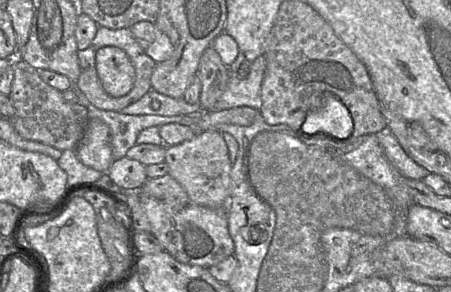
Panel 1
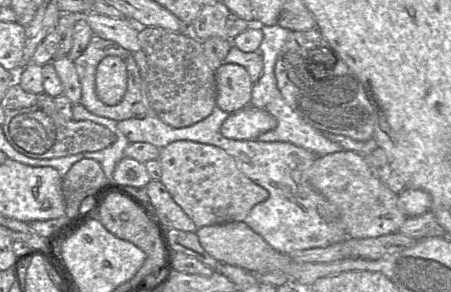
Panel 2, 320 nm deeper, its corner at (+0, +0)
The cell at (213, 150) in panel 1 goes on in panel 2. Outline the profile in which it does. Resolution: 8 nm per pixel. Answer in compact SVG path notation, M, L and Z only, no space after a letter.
M187 140L174 141L161 149L158 160L162 170L160 181L198 229L245 222L251 209L269 197L266 189L242 173L234 159L217 146Z

